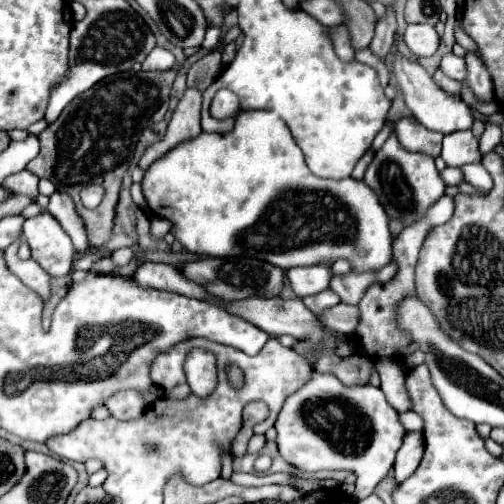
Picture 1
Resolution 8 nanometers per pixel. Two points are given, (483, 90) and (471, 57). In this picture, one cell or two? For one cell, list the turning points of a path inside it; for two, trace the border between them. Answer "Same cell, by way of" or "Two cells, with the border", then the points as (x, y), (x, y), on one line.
Same cell, by way of (476, 86)

